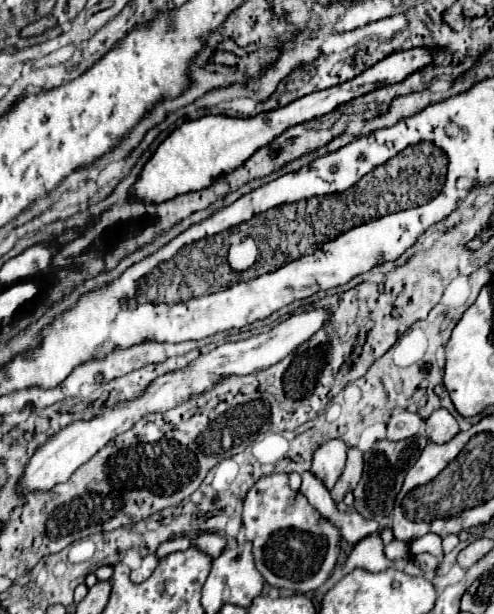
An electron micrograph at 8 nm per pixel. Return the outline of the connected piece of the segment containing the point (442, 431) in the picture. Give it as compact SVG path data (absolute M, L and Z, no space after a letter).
M439 408L435 410L427 420L427 434L431 438L431 442L435 444L445 444L449 442L457 432L459 432L459 424L457 420L445 410L445 408Z

